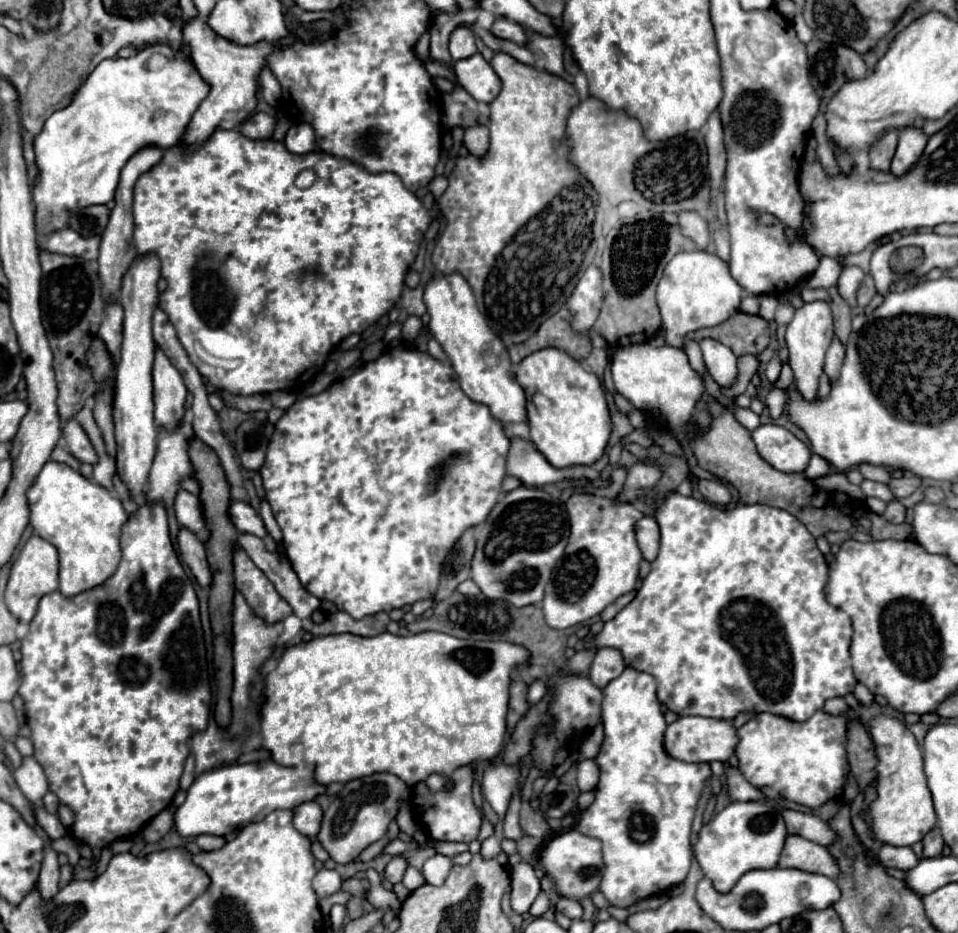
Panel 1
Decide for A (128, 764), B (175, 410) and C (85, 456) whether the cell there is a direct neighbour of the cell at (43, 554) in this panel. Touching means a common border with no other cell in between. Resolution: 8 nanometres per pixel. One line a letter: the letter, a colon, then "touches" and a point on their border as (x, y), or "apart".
A: touches (41, 597)
B: apart
C: apart

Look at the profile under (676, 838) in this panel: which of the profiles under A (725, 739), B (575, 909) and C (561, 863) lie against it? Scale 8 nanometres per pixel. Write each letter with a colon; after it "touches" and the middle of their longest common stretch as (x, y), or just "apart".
A: touches (675, 757)
B: apart
C: touches (601, 851)

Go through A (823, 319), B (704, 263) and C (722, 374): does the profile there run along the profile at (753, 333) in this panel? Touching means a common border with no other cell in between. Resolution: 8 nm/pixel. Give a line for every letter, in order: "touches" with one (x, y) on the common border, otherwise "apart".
A: apart
B: touches (710, 326)
C: touches (723, 344)

